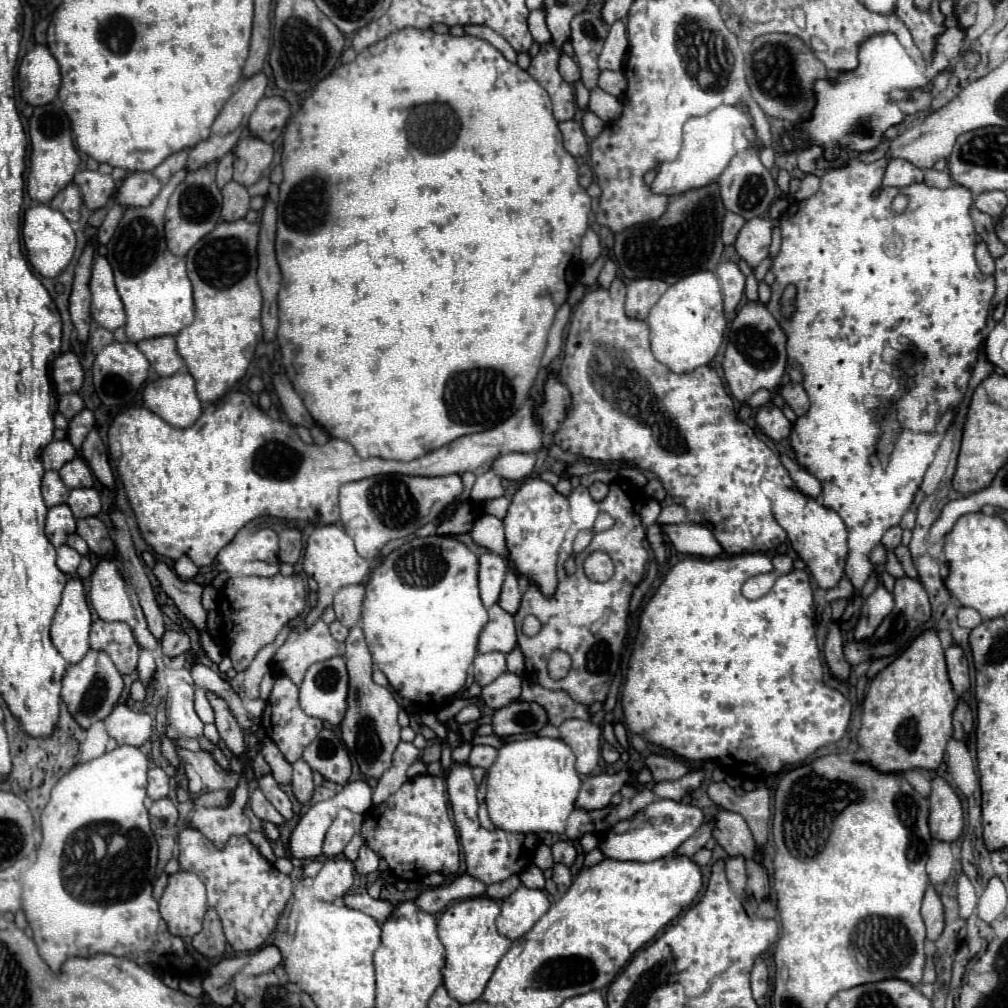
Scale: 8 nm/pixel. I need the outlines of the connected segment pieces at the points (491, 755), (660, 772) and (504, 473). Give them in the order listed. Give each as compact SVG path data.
M474 746L468 762L470 762L472 766L490 768L490 764L496 760L496 754L498 754L496 748L490 748L490 746Z
M650 754L646 758L646 766L650 768L656 782L678 780L680 776L686 776L690 772L690 768L686 764L672 760L672 758L666 758L666 756L660 756L660 754Z
M510 452L500 456L494 464L492 470L508 480L522 480L532 474L532 468L536 464L536 458L532 454L520 454L520 452Z

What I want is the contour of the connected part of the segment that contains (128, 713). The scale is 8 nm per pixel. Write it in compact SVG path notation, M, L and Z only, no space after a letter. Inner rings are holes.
M116 704L104 718L104 724L118 744L142 746L152 734L152 718L146 712L134 712L126 704Z

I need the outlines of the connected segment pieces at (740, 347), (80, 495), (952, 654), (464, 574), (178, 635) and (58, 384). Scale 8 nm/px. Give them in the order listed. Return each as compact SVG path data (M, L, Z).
M748 302L734 318L722 368L732 396L740 402L748 400L762 388L774 390L780 384L786 368L786 336L774 316L760 302Z
M74 488L70 490L68 506L76 518L96 516L100 512L100 496L96 488Z
M950 644L946 650L946 662L948 662L948 674L950 682L956 690L956 694L962 698L964 692L970 686L970 676L968 676L968 660L964 656L964 650L958 644Z
M428 536L428 538L414 538L414 540L408 540L406 544L402 544L400 548L396 548L394 552L390 552L384 562L374 570L374 574L370 576L368 584L366 584L366 598L364 598L364 608L362 608L362 630L364 630L364 636L366 636L366 644L368 644L368 650L372 654L372 662L376 668L380 668L390 686L406 700L410 702L418 702L418 698L428 698L431 701L435 701L436 704L441 700L452 698L456 692L462 690L462 686L466 683L466 672L468 672L468 666L472 664L474 656L476 656L476 642L478 642L478 636L480 636L480 630L484 628L484 624L488 622L488 614L486 614L486 608L482 606L480 602L480 594L478 594L478 558L462 544L458 542L456 538L452 536Z
M166 632L162 638L162 654L176 658L178 654L186 654L190 650L190 638L184 632Z
M66 352L60 354L54 364L52 364L52 382L58 394L68 394L68 392L78 392L84 382L82 366L76 354Z

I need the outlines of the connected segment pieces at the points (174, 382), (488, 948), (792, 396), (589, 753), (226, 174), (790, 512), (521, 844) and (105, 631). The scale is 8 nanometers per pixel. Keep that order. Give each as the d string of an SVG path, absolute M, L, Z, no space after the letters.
M176 372L150 382L142 392L142 402L148 410L176 428L192 426L202 412L194 380L188 372Z
M480 896L448 906L438 920L438 938L446 950L444 956L446 964L442 968L444 986L448 994L460 1004L474 1002L482 996L484 986L490 980L496 964L512 946L512 940L496 930L494 920L498 918L498 914L500 914L498 902L488 896Z
M788 382L782 386L780 390L782 398L786 400L786 404L796 412L796 416L804 416L808 412L808 394L806 390L802 388L802 384L796 384L796 382Z
M566 720L560 726L560 738L576 756L578 774L592 774L600 760L600 726L586 720Z
M226 154L216 168L216 184L218 188L224 188L232 180L232 154Z
M778 488L778 494L774 494L772 498L772 512L778 524L786 530L790 544L794 546L798 556L804 560L804 564L808 566L818 586L822 590L834 588L844 576L844 564L848 556L846 526L840 520L840 516L832 508L818 504L814 498L808 498L802 492L788 490L788 488Z
M454 762L448 770L446 778L448 798L454 814L454 822L458 826L461 852L466 856L468 874L482 880L484 884L494 884L510 878L512 874L520 874L524 868L532 864L532 854L536 848L536 836L526 836L518 832L494 830L488 832L478 822L478 802L476 802L476 782L472 776L472 766L468 762Z
M96 620L90 632L90 648L108 652L120 674L132 674L136 670L140 646L124 622Z

